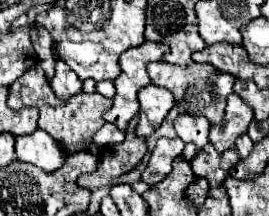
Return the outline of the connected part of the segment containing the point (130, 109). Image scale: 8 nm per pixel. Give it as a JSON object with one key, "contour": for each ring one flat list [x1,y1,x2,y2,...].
{"contour":[[145,41,143,45,133,47,119,57,121,75,113,81,117,93,113,97,113,107,105,111,107,123,113,123,121,131,127,129,127,123,139,113,137,91,151,83,147,75,147,63,161,61,165,51,167,51,165,45]]}

